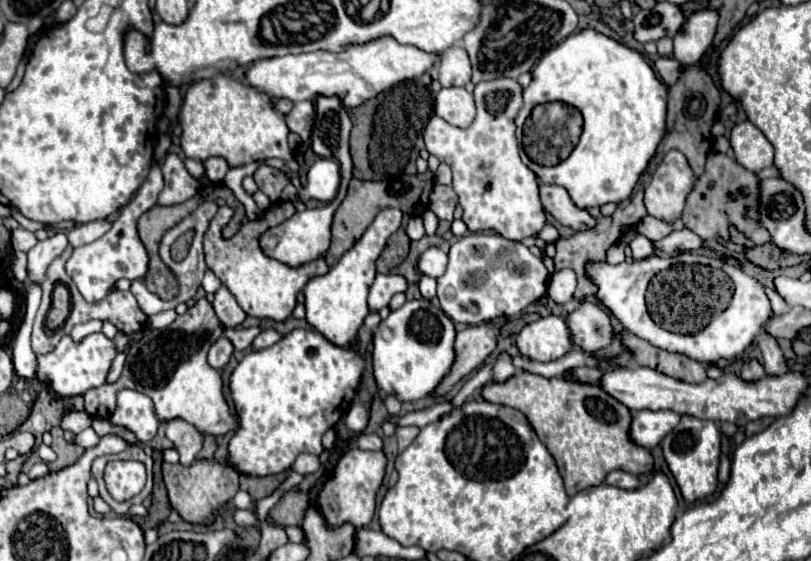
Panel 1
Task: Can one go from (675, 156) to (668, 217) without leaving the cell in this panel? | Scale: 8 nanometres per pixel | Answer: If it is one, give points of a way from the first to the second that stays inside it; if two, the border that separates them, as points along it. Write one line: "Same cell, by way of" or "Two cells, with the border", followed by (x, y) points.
Same cell, by way of (677, 187)

